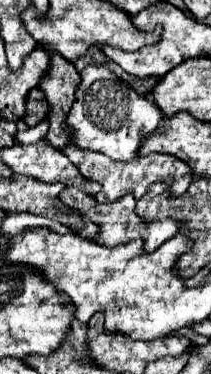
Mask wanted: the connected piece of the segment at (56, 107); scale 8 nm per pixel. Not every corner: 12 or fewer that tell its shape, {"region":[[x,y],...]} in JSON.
{"region":[[49,52],[49,70],[39,88],[51,106],[45,140],[69,144],[65,114],[81,78],[75,66]]}

